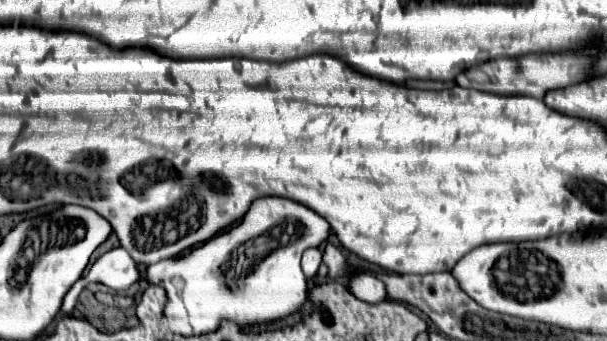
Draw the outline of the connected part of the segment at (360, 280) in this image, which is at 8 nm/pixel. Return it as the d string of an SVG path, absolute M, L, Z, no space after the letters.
M369 272L355 274L349 282L349 292L353 292L357 298L365 302L381 302L385 300L385 286L379 282L376 276Z

